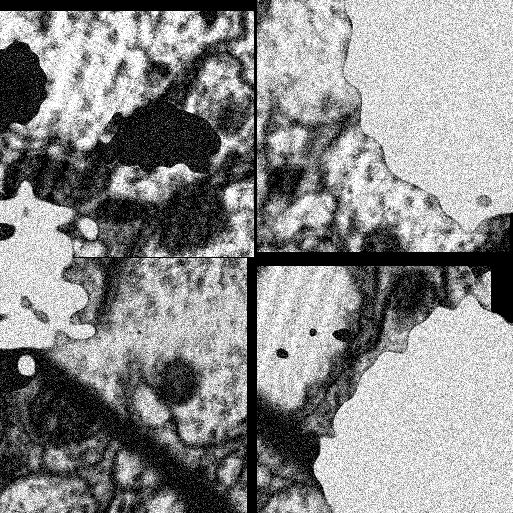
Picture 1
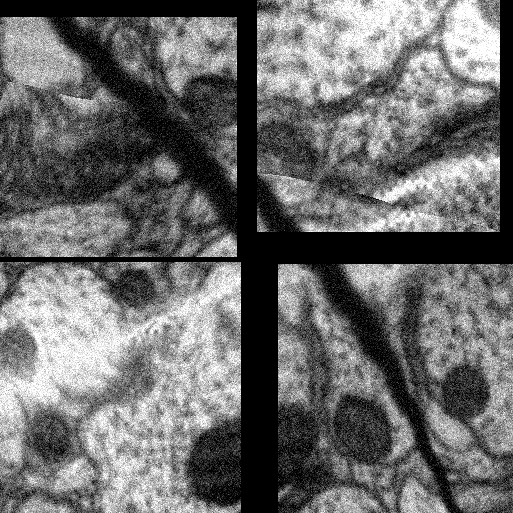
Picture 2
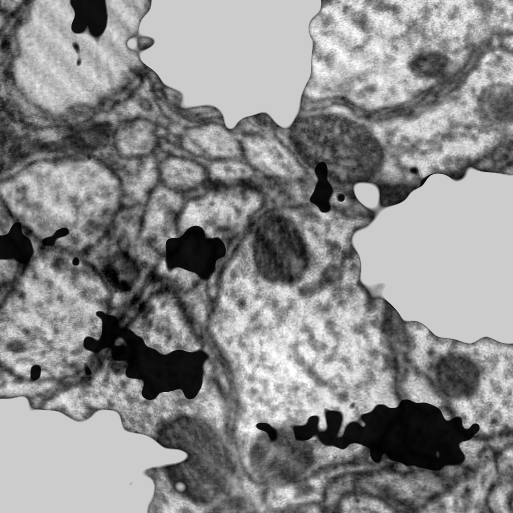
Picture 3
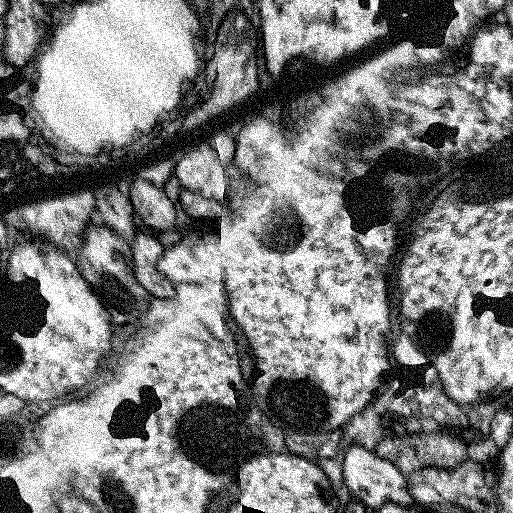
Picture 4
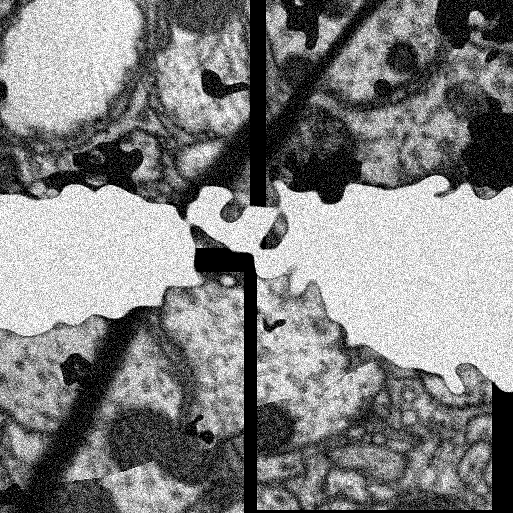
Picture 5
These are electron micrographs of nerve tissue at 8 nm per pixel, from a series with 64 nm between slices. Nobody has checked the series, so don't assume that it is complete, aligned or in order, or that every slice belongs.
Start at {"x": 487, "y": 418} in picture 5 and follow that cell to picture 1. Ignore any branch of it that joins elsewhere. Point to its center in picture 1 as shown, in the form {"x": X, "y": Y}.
{"x": 229, "y": 471}

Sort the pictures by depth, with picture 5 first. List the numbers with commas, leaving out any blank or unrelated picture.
5, 3, 1, 4, 2

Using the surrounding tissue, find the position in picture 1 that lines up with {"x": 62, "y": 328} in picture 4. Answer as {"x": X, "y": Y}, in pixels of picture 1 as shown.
{"x": 321, "y": 46}

